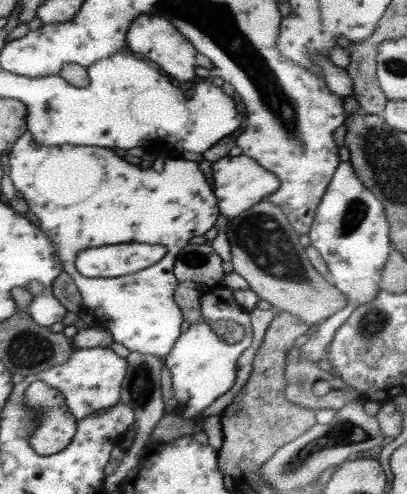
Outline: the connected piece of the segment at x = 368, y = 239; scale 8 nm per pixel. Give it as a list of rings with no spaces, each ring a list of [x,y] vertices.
[[[340,161],[317,206],[315,222],[307,235],[325,260],[333,285],[344,294],[346,307],[324,320],[319,330],[299,342],[299,350],[308,361],[320,361],[336,332],[354,310],[376,299],[380,291],[381,272],[391,251],[388,234],[389,224],[380,199],[362,184],[350,161]]]

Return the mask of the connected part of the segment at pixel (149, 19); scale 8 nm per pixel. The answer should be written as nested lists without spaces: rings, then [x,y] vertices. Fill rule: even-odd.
[[[140,14],[129,26],[126,33],[127,48],[132,52],[138,52],[151,60],[159,70],[164,70],[168,76],[186,82],[194,78],[195,68],[210,68],[211,60],[200,54],[192,43],[166,18],[157,14]]]

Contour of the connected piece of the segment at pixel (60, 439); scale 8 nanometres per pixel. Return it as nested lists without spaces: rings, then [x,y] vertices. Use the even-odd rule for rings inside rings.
[[[44,382],[34,383],[31,398],[39,412],[39,421],[28,443],[40,456],[56,456],[73,442],[77,429],[75,418],[64,405],[60,392]]]

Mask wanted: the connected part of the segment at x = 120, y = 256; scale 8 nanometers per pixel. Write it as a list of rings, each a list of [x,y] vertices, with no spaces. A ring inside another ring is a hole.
[[[137,242],[104,245],[81,250],[75,267],[89,281],[112,279],[148,268],[166,253],[167,248],[162,245]]]

